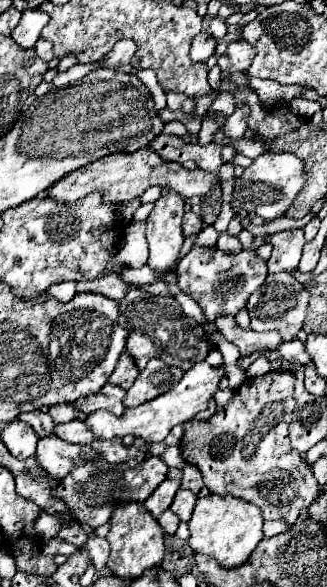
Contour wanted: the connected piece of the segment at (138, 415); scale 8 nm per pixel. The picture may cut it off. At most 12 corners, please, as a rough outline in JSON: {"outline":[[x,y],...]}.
{"outline":[[198,362],[166,394],[88,414],[96,440],[164,442],[208,408],[224,366]]}

